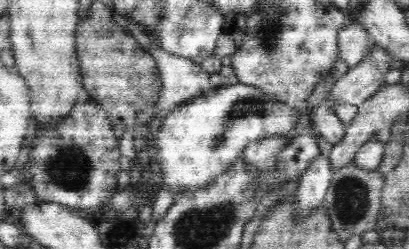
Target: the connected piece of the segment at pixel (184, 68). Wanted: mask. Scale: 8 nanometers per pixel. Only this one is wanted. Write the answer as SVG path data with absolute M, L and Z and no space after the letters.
M156 43L150 48L150 53L163 81L157 99L157 110L170 112L175 105L212 89L211 75L199 64L172 55L164 48L158 49Z

